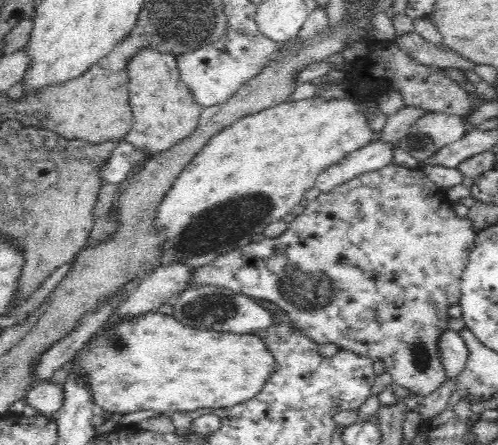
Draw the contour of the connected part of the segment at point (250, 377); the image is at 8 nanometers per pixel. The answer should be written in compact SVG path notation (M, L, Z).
M156 312L122 318L105 330L101 328L73 355L68 366L69 377L84 378L98 410L126 414L150 409L170 415L202 407L225 408L252 399L276 371L276 360L265 343L251 333L201 330L178 322L173 315Z

